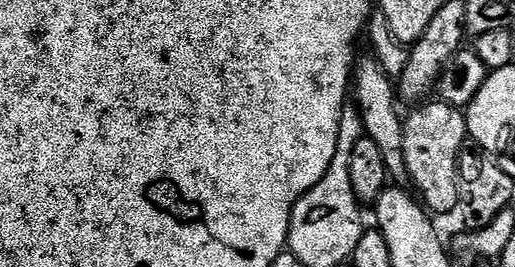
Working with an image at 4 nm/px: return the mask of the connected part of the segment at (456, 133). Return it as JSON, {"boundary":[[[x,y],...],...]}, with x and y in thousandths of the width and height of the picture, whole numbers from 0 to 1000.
{"boundary":[[[858,382],[823,386],[796,438],[783,457],[783,573],[786,577],[786,622],[796,685],[806,685],[804,715],[831,798],[847,813],[860,809],[866,794],[882,798],[891,772],[891,573],[901,566],[909,536],[907,438],[893,408],[876,390]]]}

